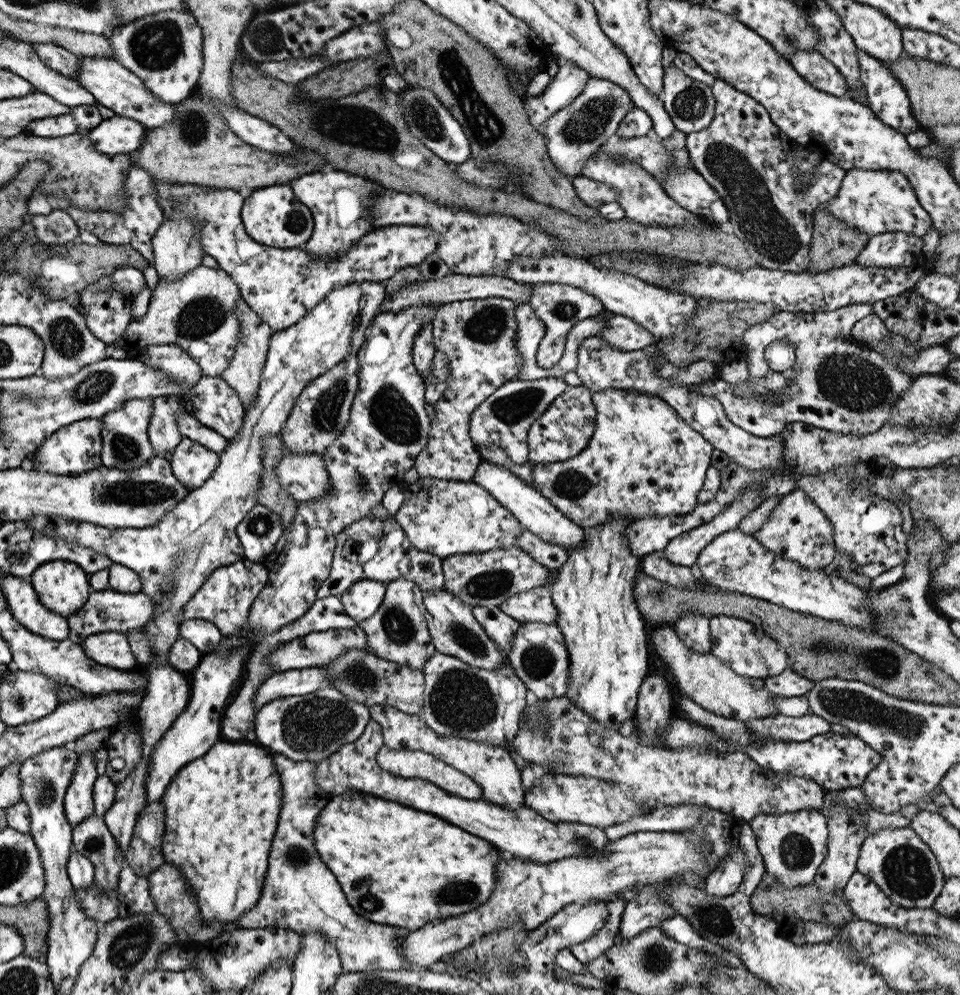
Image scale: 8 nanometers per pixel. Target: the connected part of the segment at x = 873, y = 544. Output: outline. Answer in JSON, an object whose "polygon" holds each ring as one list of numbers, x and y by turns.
{"polygon":[[858,461,853,465,842,465,835,471,798,477,795,488,812,498,833,526,835,552,845,552,851,556,851,560,860,567,860,572,868,579,874,579,903,564,907,557,907,534,902,531,902,517,896,504,853,487,853,480,857,480,857,476,869,474,870,464]]}

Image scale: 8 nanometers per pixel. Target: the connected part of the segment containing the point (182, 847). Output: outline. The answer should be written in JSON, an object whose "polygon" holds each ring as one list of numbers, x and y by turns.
{"polygon":[[219,740,204,756,180,769,161,797,162,806,166,809,166,832,161,853,165,855,166,863,179,868,191,888,203,924,218,920,225,922,225,929,230,924,236,927,240,917,256,907,260,899,284,800,280,775,273,762,274,755,276,753,257,743]]}

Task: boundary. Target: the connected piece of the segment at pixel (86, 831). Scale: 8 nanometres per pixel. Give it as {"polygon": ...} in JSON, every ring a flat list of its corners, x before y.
{"polygon":[[93,815,83,820,72,832,72,847,95,866,93,886,103,892,115,890,119,872,126,864,125,852,108,831,104,817]]}

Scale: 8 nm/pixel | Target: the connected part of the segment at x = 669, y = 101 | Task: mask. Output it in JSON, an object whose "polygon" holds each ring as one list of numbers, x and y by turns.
{"polygon":[[672,63,665,69,663,87,664,108,678,130,688,134,712,122,716,100,710,86,692,80]]}

